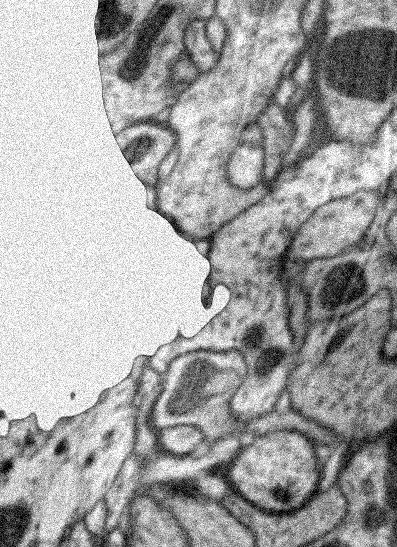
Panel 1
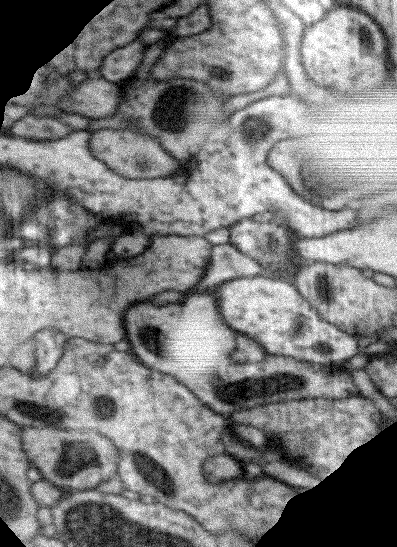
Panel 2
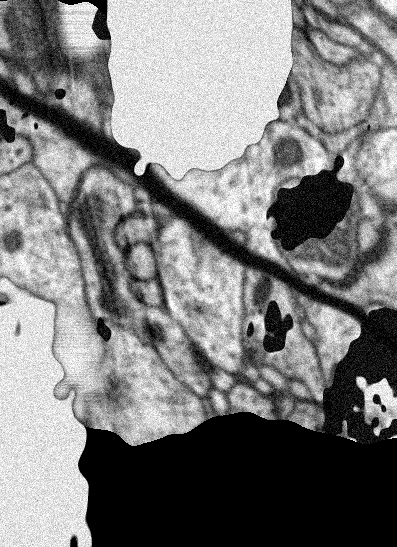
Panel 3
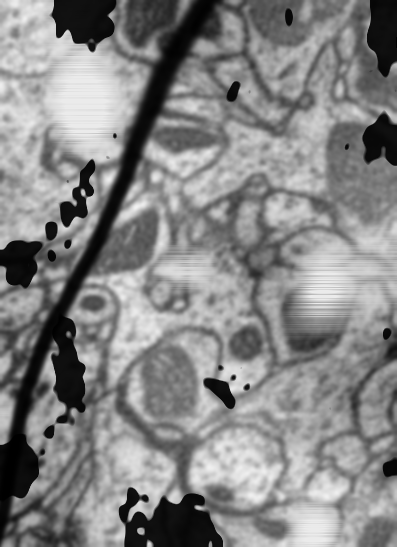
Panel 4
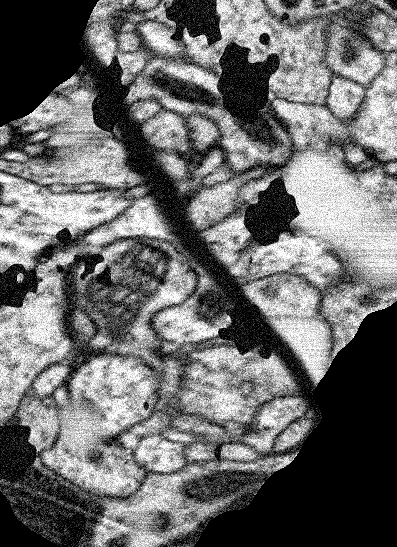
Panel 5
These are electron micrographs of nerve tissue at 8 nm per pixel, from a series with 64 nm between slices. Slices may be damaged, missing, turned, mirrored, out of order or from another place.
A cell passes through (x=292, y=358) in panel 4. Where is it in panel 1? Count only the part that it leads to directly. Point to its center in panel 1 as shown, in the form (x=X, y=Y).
(x=344, y=284)

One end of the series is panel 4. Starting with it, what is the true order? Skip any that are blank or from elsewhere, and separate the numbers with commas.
4, 5, 3, 2, 1

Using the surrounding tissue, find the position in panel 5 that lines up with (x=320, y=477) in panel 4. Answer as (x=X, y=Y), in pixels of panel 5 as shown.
(x=160, y=445)

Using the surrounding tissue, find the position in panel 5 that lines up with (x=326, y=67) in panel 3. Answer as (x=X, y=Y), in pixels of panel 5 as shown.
(x=270, y=396)

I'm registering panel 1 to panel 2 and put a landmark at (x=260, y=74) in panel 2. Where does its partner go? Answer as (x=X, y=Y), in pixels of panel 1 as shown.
(x=306, y=383)

